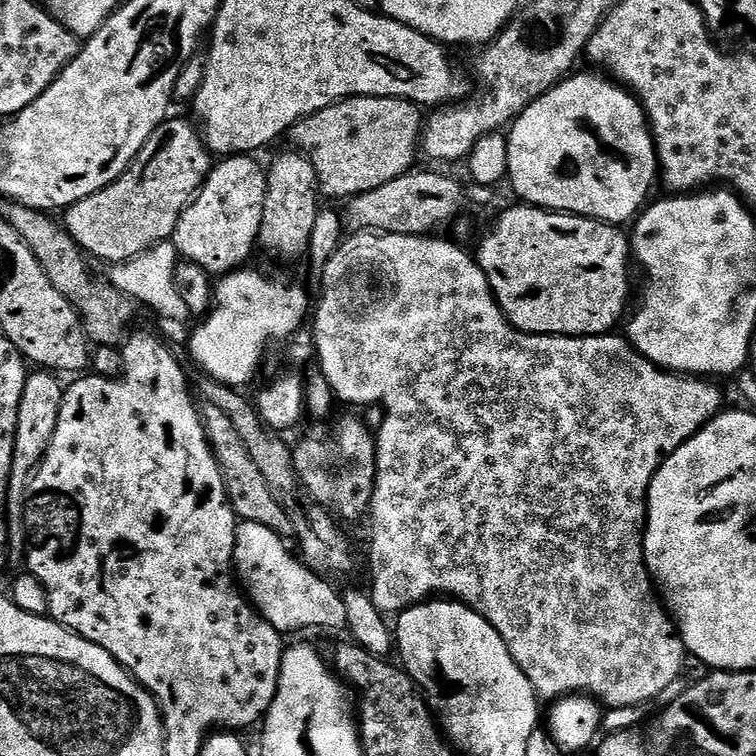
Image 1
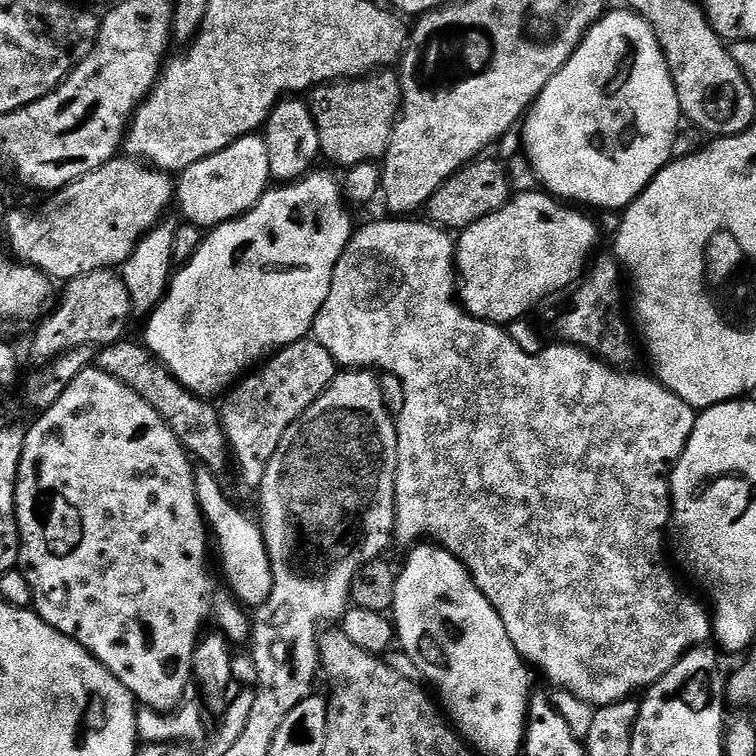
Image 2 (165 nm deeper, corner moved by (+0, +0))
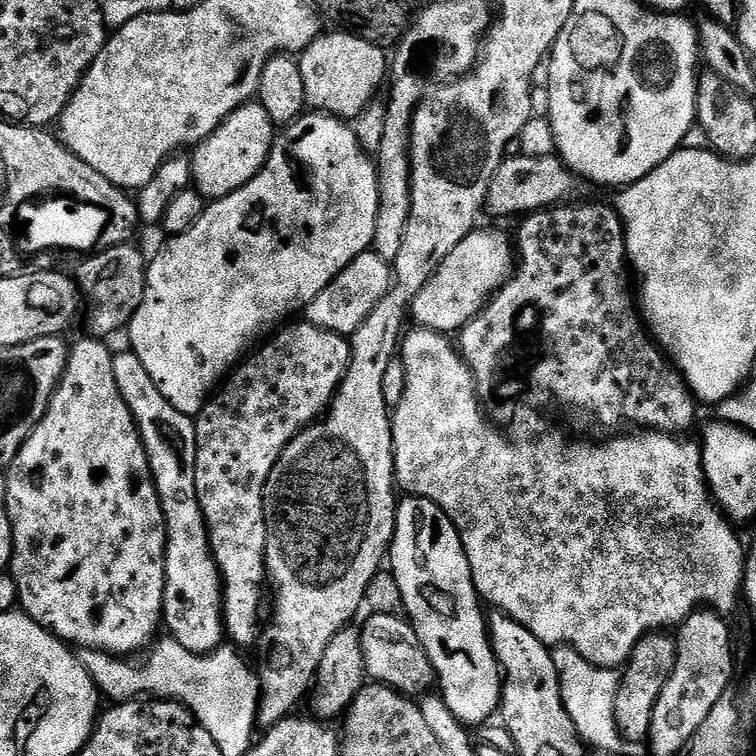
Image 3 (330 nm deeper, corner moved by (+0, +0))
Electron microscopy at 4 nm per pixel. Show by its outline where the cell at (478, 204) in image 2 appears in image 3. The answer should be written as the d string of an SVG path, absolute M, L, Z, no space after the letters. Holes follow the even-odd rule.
M523 154L509 155L498 166L484 199L484 208L492 216L516 216L547 210L559 205L572 192L574 174L559 155L530 158Z

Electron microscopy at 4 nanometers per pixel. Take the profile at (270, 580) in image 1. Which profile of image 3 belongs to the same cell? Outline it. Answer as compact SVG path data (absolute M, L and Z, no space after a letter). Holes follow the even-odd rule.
M371 613L367 618L368 620L359 629L360 646L367 677L375 683L385 684L395 689L401 695L406 695L410 698L427 693L431 689L429 688L430 684L432 683L433 685L435 681L435 672L429 665L428 656L418 642L417 634L411 623L401 615L378 615Z

